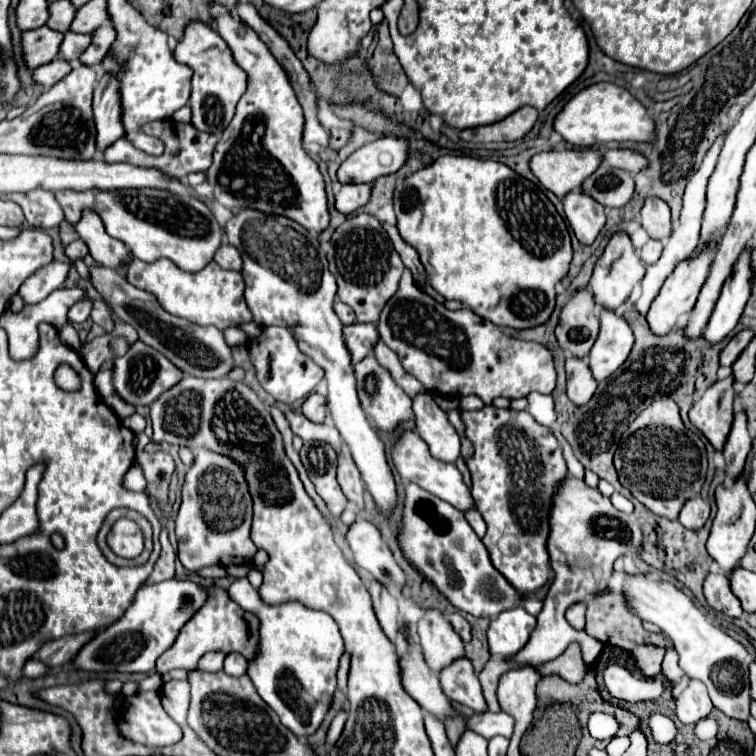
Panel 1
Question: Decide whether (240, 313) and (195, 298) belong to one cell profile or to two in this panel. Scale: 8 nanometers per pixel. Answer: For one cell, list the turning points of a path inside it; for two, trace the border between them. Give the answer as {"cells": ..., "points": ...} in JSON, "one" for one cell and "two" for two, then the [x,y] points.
{"cells":"one","points":[[217,308]]}

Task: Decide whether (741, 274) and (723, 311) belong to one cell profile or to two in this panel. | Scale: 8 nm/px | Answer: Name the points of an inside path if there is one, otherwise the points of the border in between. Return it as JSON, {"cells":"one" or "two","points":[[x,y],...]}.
{"cells":"one","points":[[726,311]]}

